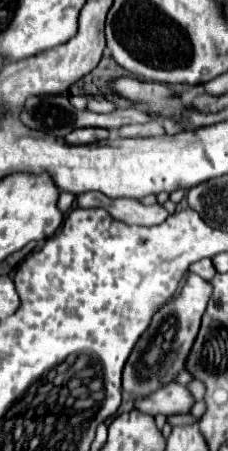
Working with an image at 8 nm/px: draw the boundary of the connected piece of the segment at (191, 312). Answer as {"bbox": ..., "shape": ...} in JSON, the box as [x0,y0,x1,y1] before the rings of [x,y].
{"bbox":[123,274,211,398],"shape":[[[189,274],[185,286],[177,296],[173,296],[165,306],[161,306],[159,314],[153,316],[149,330],[137,340],[133,346],[133,354],[129,354],[123,370],[123,390],[133,398],[145,398],[153,390],[159,390],[165,384],[171,384],[179,372],[185,370],[185,358],[193,346],[193,338],[197,338],[197,330],[201,326],[201,316],[211,298],[211,284],[197,274]]]}

